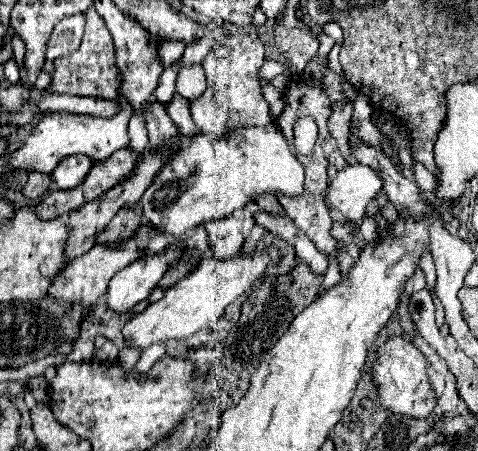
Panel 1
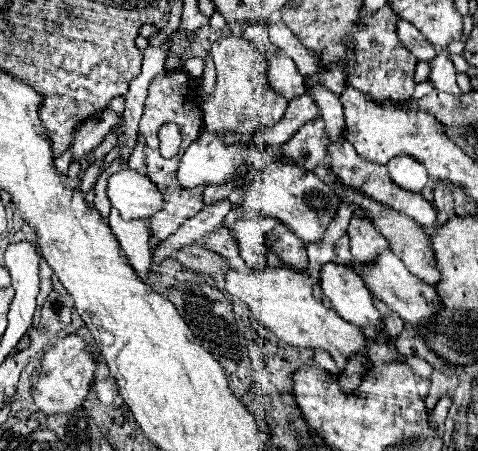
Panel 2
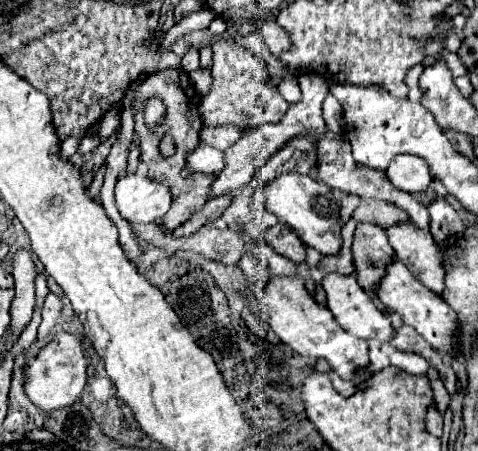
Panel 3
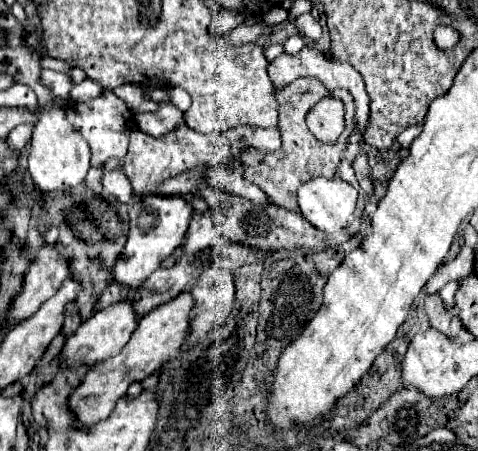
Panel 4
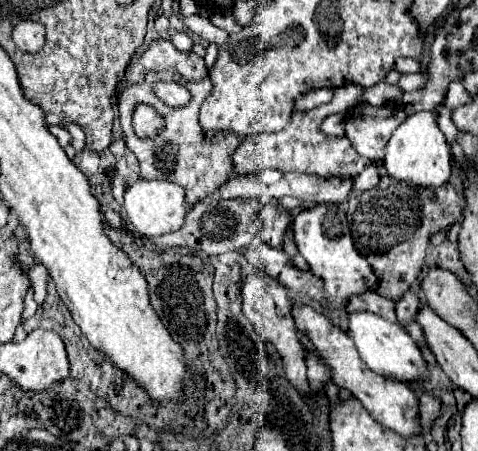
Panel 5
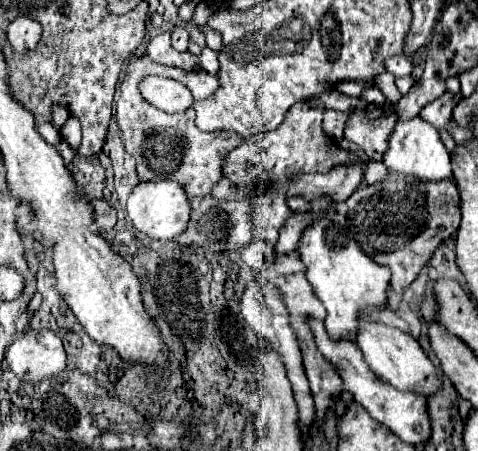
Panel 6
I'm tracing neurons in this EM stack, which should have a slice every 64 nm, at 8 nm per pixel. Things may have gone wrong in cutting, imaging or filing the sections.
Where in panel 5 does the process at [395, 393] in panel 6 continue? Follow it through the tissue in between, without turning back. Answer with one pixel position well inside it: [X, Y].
[393, 404]

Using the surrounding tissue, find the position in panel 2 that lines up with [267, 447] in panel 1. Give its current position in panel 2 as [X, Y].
[210, 447]

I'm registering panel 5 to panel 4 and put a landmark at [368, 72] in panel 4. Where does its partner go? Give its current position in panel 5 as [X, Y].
[109, 72]

